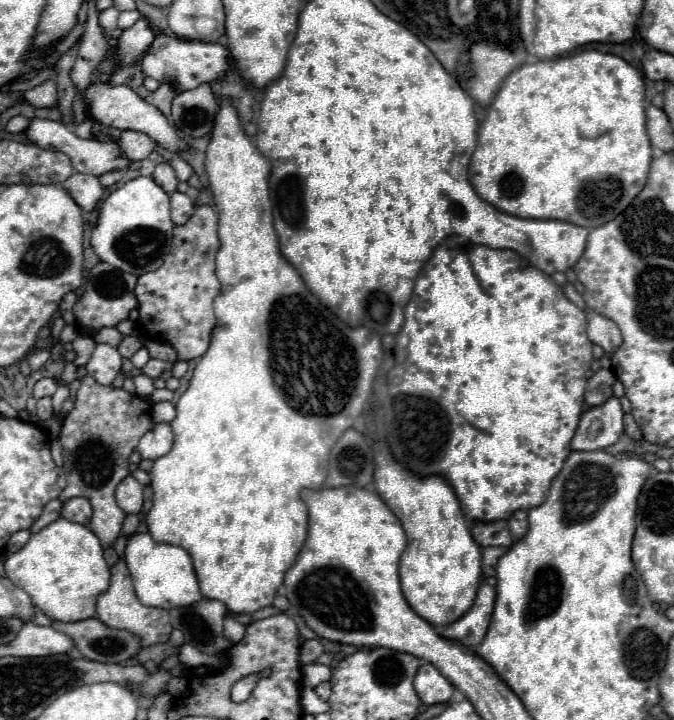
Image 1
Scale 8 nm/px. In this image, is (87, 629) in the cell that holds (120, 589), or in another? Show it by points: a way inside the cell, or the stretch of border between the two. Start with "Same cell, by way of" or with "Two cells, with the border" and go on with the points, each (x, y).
Two cells, with the border (96, 617), (103, 624), (109, 625), (109, 628), (127, 630), (127, 632), (133, 633), (133, 636), (140, 637), (142, 649)

